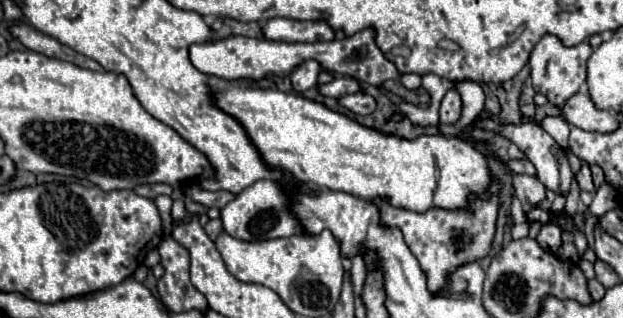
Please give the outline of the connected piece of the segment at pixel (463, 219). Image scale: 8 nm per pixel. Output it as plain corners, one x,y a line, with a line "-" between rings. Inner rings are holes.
491,177
489,183
489,197
479,199
475,195
469,195
465,209
441,209
431,207
423,213
407,211
393,207
389,199
383,199
379,205
379,221
383,227
389,229
401,229
407,247
417,257
421,269
427,275
427,289
431,293
437,293
449,285
449,275
455,273
461,265
479,261
491,251
491,241
495,237
497,227
497,213
499,213
499,195
503,185

